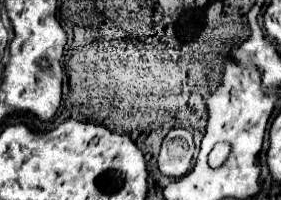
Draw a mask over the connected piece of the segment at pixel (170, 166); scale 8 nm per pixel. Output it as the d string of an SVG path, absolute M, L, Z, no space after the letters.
M173 129L163 139L161 153L159 153L159 171L171 179L183 177L189 167L195 153L193 135L187 129Z

